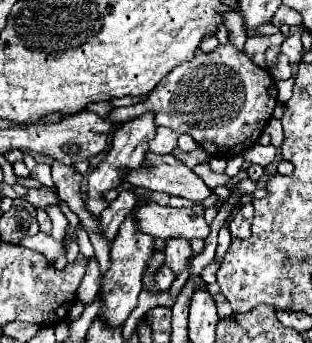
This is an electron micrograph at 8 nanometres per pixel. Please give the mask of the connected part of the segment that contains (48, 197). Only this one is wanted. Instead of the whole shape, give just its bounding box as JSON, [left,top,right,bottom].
[28,188,58,208]

